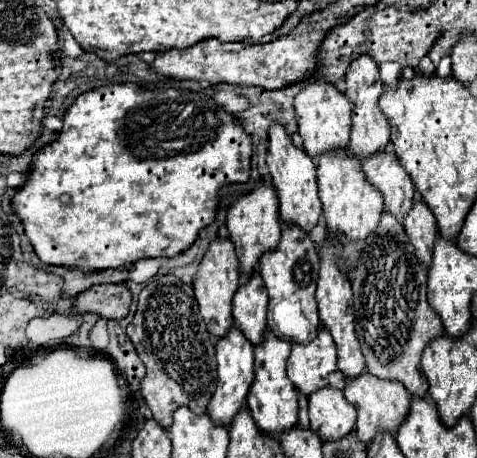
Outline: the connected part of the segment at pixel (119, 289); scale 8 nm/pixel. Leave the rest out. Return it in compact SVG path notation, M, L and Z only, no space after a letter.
M124 283L118 285L96 285L76 297L74 313L98 313L104 319L124 319L128 315L132 293Z

